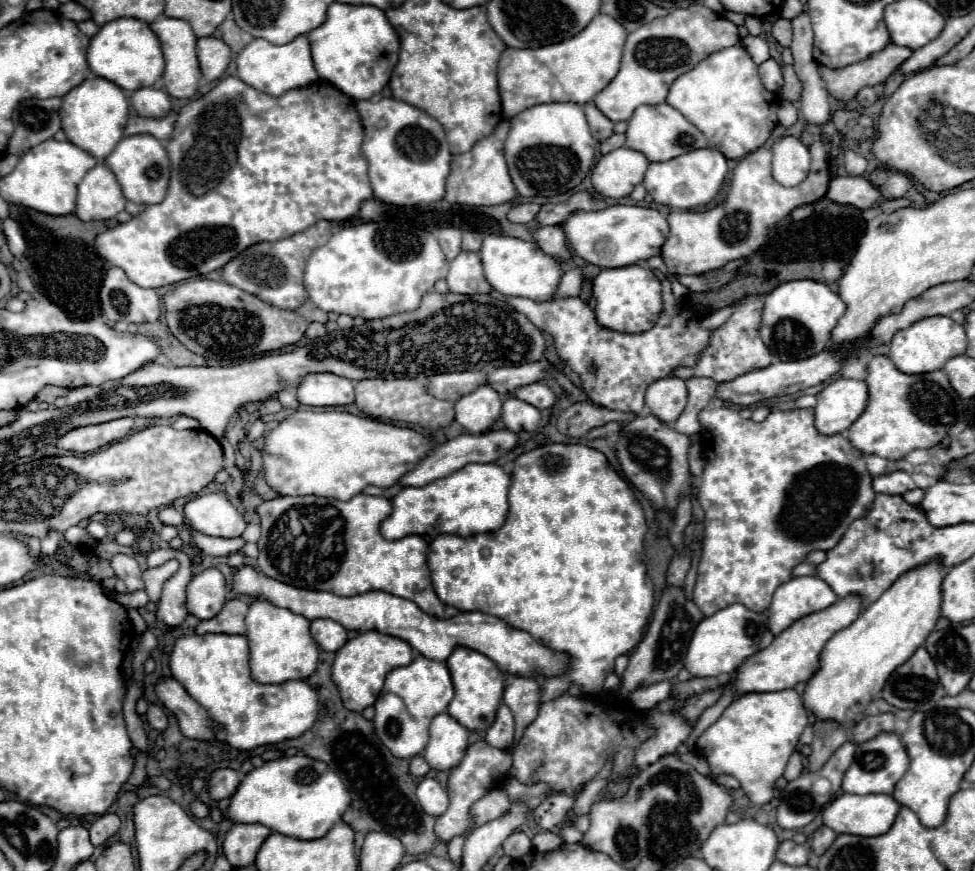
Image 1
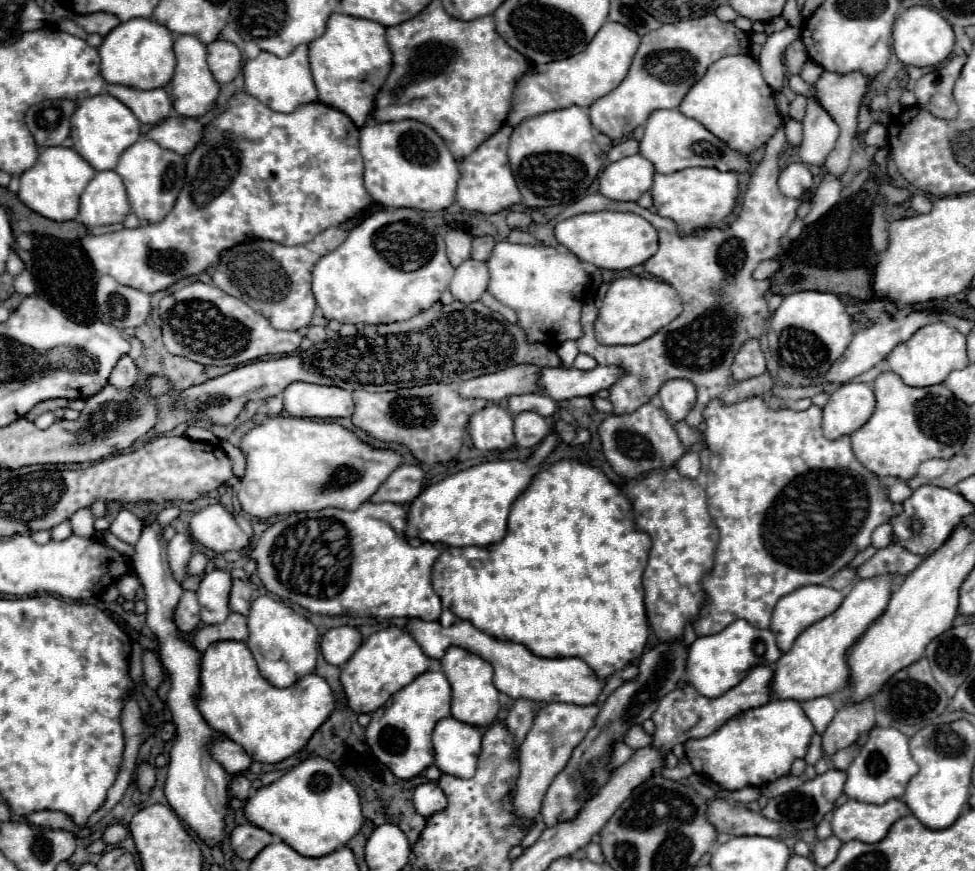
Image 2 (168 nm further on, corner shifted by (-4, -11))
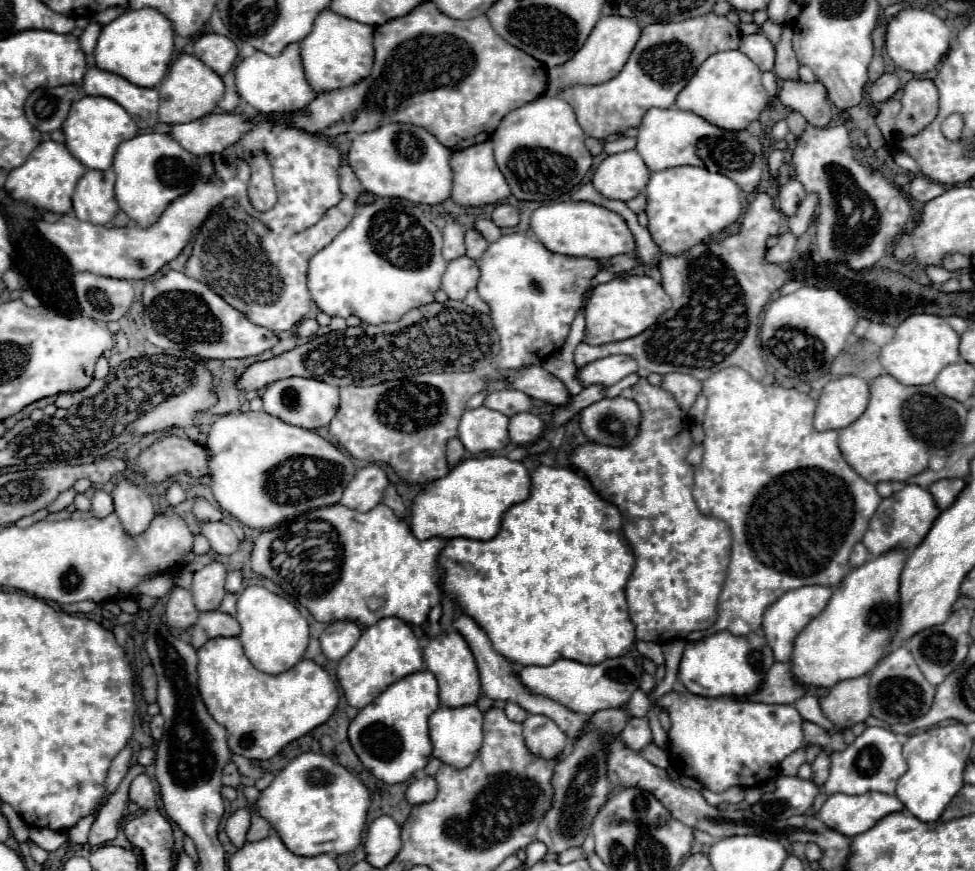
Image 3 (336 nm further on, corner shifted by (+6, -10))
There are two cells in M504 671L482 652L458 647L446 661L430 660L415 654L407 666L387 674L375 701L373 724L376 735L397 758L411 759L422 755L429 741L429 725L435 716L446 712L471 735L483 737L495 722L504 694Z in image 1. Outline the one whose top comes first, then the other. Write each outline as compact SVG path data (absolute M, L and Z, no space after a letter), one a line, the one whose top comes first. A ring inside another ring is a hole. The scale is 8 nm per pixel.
M464 647L455 648L446 663L455 690L455 696L448 704L446 711L454 720L459 721L459 724L462 724L471 735L475 735L477 732L480 734L477 737L483 737L495 722L497 710L502 704L504 671L501 671L499 666L482 652Z
M415 654L407 666L400 666L387 674L381 693L375 701L373 724L376 735L397 758L411 759L422 755L429 741L429 725L435 716L446 712L455 696L453 682L446 661L430 660Z

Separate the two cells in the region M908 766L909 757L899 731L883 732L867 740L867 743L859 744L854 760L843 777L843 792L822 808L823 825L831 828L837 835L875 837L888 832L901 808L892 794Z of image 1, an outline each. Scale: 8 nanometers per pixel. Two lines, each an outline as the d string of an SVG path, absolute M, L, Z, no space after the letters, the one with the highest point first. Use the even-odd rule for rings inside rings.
M883 732L879 736L859 744L854 760L843 777L842 791L846 794L865 796L866 794L893 794L897 782L909 766L909 757L903 747L900 732Z
M839 793L822 808L823 825L831 828L837 835L875 837L888 832L901 808L890 794L866 794L865 796Z

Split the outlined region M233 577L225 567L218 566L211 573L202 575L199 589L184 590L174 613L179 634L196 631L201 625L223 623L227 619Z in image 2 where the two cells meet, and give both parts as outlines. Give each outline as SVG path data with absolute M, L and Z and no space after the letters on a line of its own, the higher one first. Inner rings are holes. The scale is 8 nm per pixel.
M218 566L211 573L202 575L201 587L196 587L200 607L201 625L223 623L230 615L229 595L232 589L233 573Z
M186 588L183 596L180 596L174 613L174 621L179 634L196 631L201 626L200 607L195 589L192 588L192 591L189 591L189 588Z

